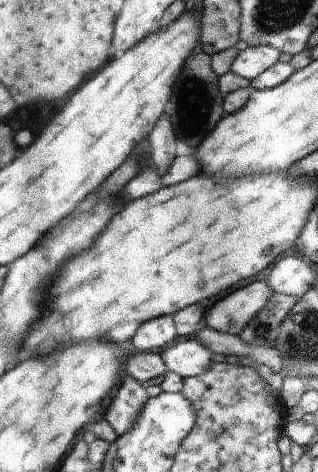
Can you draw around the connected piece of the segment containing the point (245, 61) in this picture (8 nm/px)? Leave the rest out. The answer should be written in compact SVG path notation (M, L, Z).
M255 46L244 49L237 55L231 71L250 82L280 59L280 51L271 46Z

